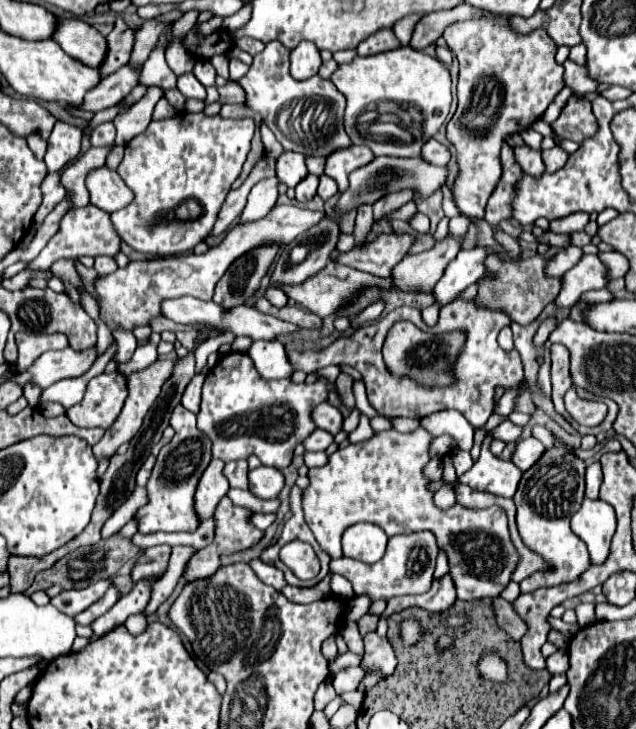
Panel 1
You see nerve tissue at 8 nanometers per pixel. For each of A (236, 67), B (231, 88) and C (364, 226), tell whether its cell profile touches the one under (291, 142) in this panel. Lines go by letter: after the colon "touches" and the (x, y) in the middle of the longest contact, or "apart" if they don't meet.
A: touches (244, 74)
B: touches (242, 89)
C: apart

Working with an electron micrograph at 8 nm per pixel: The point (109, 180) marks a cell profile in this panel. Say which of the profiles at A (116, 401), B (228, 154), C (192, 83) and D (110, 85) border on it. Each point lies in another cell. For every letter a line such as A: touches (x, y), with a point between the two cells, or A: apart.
A: apart
B: touches (128, 187)
C: apart
D: apart

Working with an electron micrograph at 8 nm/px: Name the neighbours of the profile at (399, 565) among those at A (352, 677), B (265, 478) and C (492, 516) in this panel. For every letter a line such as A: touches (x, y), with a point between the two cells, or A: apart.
A: apart
B: apart
C: touches (419, 531)

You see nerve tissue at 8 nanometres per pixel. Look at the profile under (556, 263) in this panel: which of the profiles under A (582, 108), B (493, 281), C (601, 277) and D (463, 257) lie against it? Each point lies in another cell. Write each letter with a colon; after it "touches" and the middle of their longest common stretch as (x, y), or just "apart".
A: apart
B: touches (546, 272)
C: touches (572, 266)
D: apart

